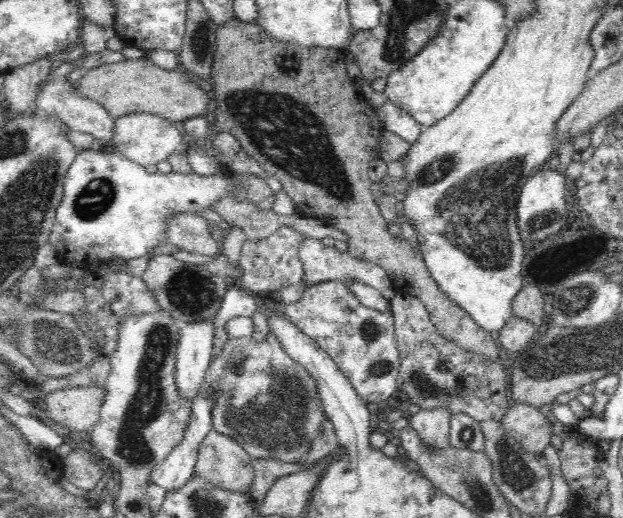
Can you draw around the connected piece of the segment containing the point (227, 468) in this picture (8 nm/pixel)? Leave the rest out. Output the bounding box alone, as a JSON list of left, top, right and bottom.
[194,429,255,493]

